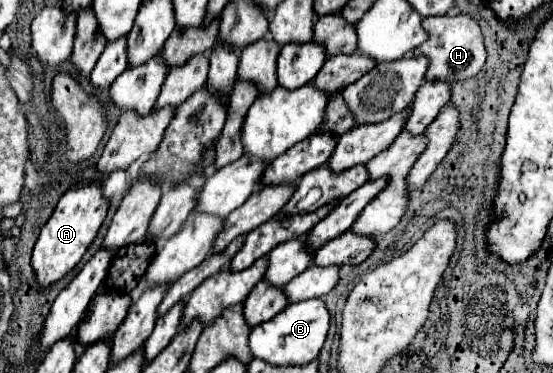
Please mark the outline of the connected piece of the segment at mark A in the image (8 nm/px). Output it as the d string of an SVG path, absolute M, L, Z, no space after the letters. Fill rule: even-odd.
M79 184L61 196L55 212L41 228L41 234L31 256L31 266L39 290L47 290L47 286L53 286L53 282L65 278L79 264L85 250L97 236L97 230L105 220L107 208L109 202L105 202L99 184Z

